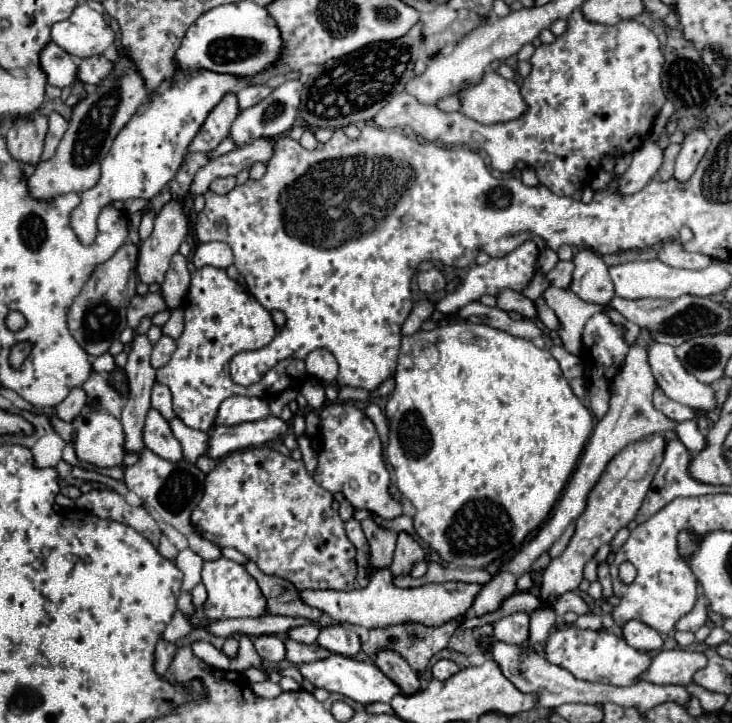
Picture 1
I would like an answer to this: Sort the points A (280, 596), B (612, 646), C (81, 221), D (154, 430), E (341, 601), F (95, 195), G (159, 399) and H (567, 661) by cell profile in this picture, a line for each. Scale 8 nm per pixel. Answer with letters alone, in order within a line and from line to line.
A
B H
C F
D
E
G

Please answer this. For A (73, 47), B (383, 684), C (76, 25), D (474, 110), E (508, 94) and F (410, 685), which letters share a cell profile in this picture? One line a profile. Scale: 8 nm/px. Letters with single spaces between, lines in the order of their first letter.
A C
B
D E
F

